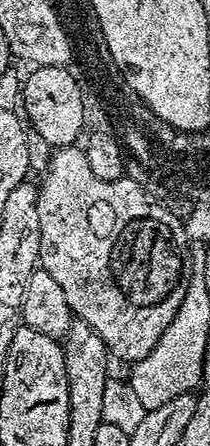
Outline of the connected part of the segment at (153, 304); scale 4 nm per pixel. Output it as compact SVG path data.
M77 144L67 145L65 147L58 147L53 150L54 153L50 157L50 166L46 169L46 174L43 175L42 181L40 180L40 184L38 185L38 210L40 211L40 265L41 268L44 268L48 271L48 275L52 275L52 279L56 279L57 285L63 289L64 291L64 299L68 299L68 307L70 308L71 314L75 318L83 320L84 323L88 323L88 326L92 327L93 331L99 333L100 338L103 339L107 348L109 349L109 356L111 358L116 359L119 357L122 361L127 361L127 363L133 363L135 361L139 361L140 359L144 359L153 349L156 347L156 343L159 339L164 335L164 331L170 326L172 323L172 319L178 314L178 308L180 307L180 303L184 299L184 295L186 294L186 285L184 281L181 281L182 277L182 257L184 261L184 249L182 253L182 243L184 244L184 236L183 230L180 228L179 222L174 222L176 219L175 214L173 212L167 211L161 204L155 203L152 200L151 194L147 192L145 188L136 180L133 181L130 175L125 177L121 177L120 179L116 179L115 181L109 181L108 179L100 179L92 172L92 167L88 167L88 155L86 154L85 148L79 147Z

